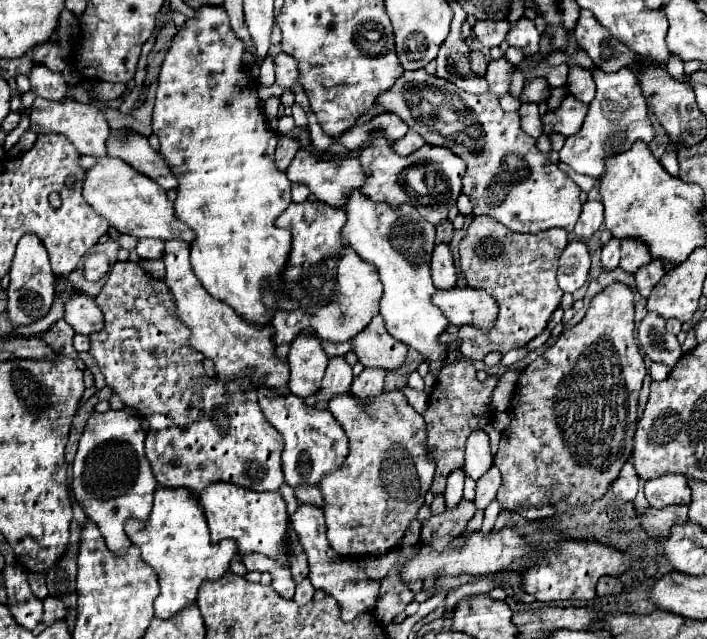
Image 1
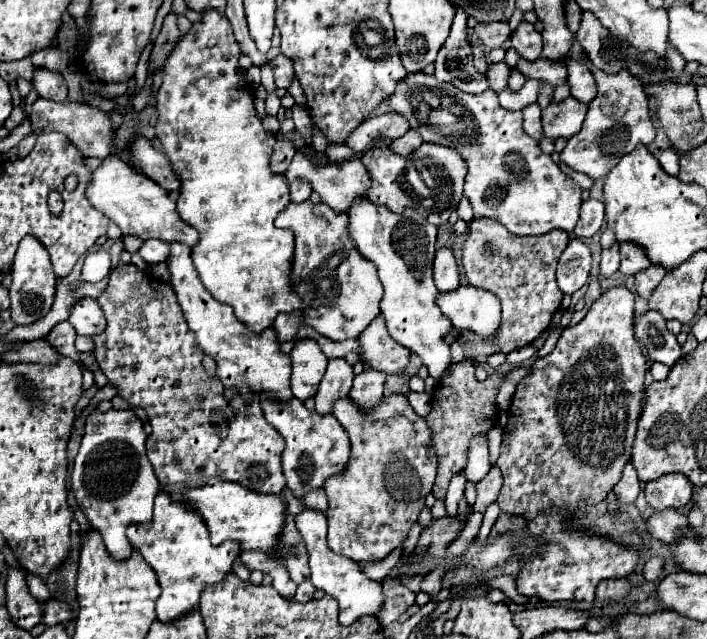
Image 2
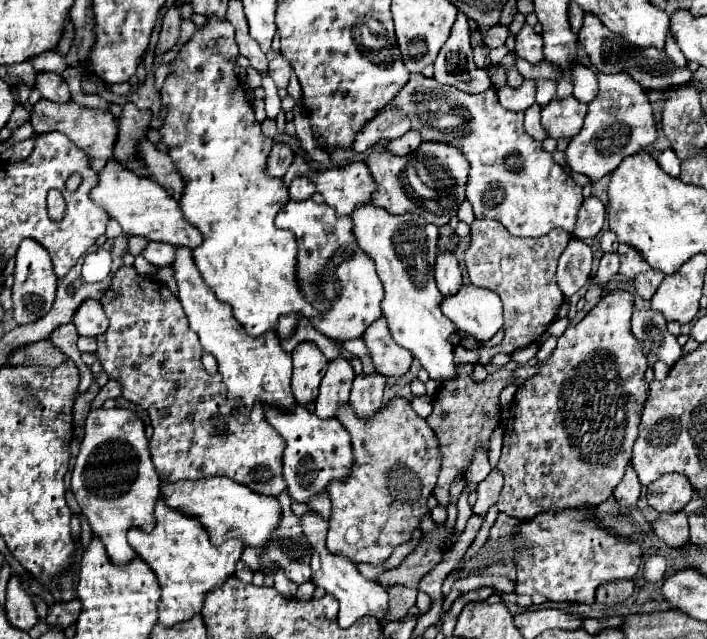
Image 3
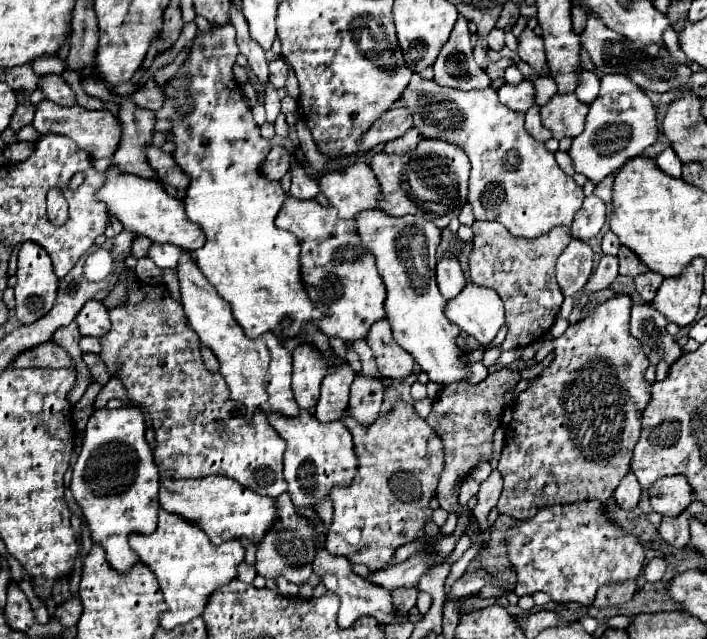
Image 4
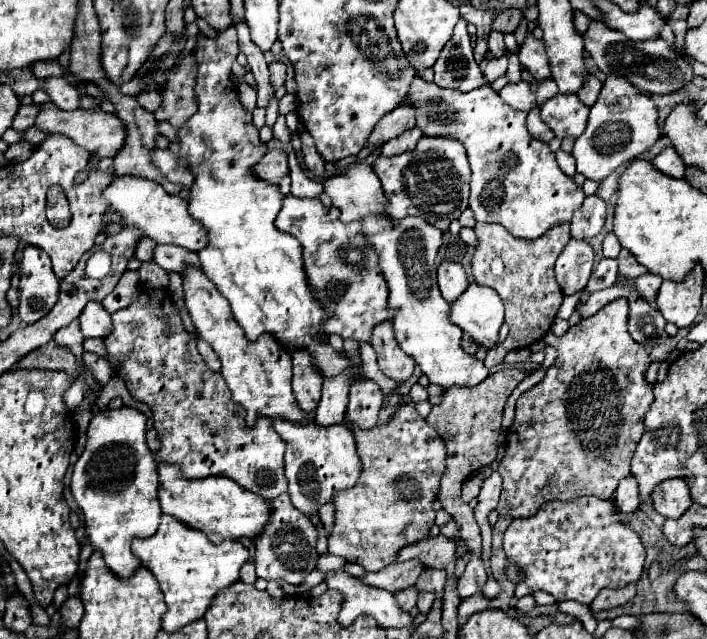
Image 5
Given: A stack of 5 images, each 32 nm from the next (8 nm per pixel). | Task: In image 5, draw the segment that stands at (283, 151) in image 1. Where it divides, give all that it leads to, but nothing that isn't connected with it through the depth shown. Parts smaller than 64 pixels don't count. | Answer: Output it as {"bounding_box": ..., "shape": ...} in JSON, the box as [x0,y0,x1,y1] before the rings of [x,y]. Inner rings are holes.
{"bounding_box":[254,148,288,184],"shape":[[[278,148],[270,150],[254,166],[254,176],[258,176],[260,180],[266,180],[270,184],[278,184],[286,174],[288,174],[288,156],[286,156],[286,152],[278,150]]]}

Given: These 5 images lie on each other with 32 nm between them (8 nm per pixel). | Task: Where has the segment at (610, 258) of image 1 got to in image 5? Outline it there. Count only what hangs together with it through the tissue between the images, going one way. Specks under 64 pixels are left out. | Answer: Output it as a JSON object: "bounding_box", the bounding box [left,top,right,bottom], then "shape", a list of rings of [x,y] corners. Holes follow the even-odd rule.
{"bounding_box":[586,258,618,292],"shape":[[[602,258],[596,266],[596,270],[590,276],[590,282],[586,286],[588,292],[596,292],[596,290],[604,290],[610,288],[618,278],[618,262],[610,260],[610,258]]]}

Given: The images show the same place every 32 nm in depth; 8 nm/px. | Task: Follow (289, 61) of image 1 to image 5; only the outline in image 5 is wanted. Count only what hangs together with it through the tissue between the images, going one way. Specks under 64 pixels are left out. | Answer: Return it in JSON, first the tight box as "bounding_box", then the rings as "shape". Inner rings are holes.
{"bounding_box":[270,62,286,88],"shape":[[[272,62],[270,64],[270,82],[272,82],[272,86],[280,88],[280,86],[284,86],[284,80],[286,80],[286,64]]]}

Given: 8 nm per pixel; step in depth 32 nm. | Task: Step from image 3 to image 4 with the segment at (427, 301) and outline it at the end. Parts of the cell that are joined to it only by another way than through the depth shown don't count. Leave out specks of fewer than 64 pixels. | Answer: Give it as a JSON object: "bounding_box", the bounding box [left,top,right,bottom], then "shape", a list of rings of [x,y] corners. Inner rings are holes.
{"bounding_box":[356,210,488,386],"shape":[[[382,210],[362,212],[356,222],[364,246],[376,256],[378,272],[388,290],[386,312],[394,340],[412,354],[430,382],[442,386],[460,380],[470,384],[482,382],[488,376],[488,370],[482,362],[468,362],[464,358],[464,352],[456,344],[460,328],[446,318],[446,300],[436,286],[436,248],[440,244],[440,230],[422,216],[390,218]]]}

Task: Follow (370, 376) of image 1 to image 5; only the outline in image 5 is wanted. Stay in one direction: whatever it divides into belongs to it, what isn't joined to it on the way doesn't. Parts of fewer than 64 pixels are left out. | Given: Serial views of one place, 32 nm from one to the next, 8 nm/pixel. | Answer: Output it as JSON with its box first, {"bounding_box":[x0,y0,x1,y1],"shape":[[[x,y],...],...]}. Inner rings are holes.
{"bounding_box":[344,380,384,430],"shape":[[[360,380],[350,388],[350,402],[346,410],[344,424],[358,426],[362,430],[370,430],[376,426],[378,410],[382,408],[384,396],[376,382]]]}

